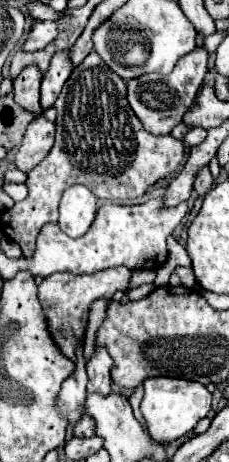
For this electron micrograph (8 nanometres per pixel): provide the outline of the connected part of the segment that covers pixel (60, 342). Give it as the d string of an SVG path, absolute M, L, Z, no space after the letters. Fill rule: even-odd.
M123 266L119 268L111 268L111 270L101 270L99 274L83 274L83 276L75 276L75 274L51 274L49 278L45 278L39 284L39 300L43 306L43 314L47 320L47 328L49 334L55 342L55 346L69 358L75 362L75 352L81 348L83 340L85 340L85 332L87 332L87 320L89 320L89 306L99 300L111 300L111 296L117 290L127 290L129 284L129 276L131 270L125 270Z

